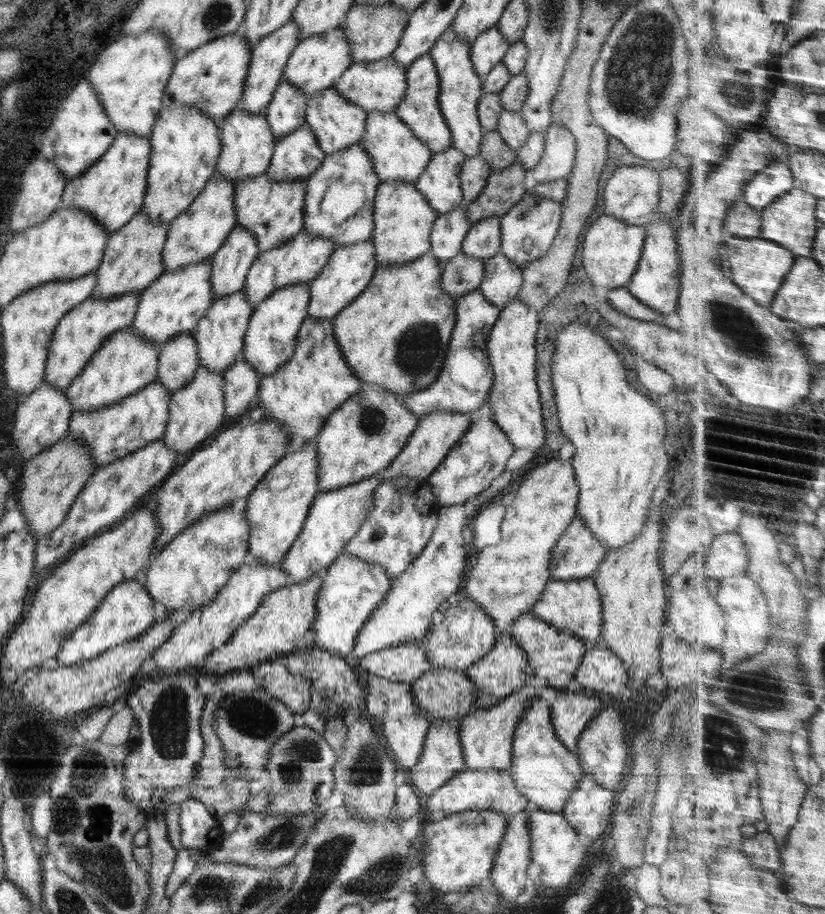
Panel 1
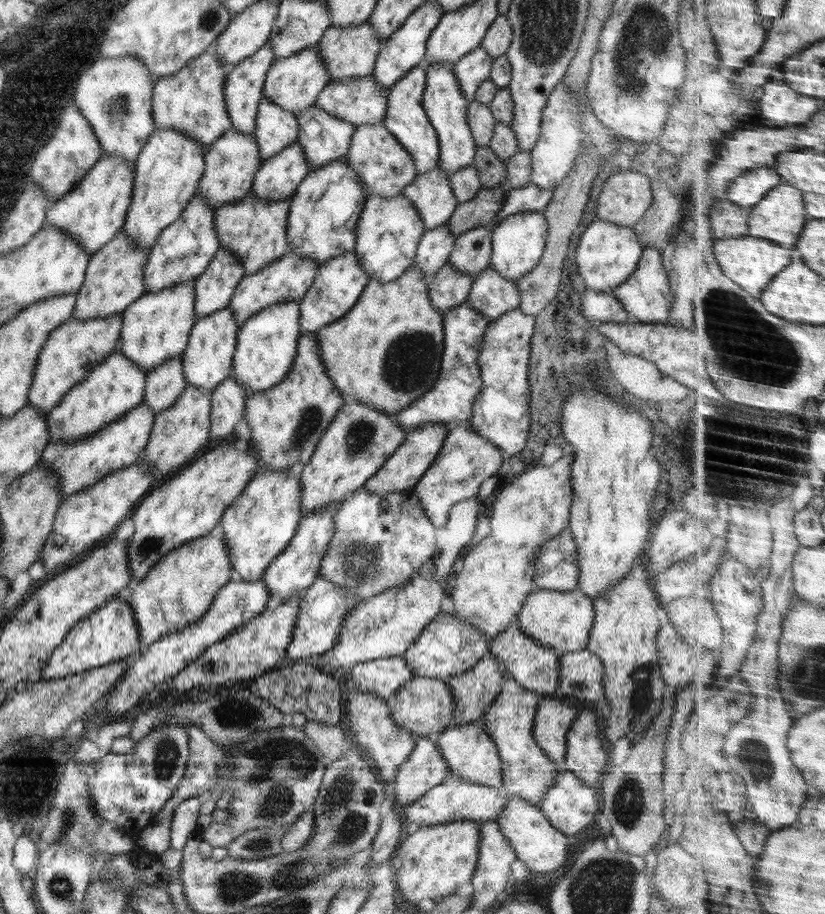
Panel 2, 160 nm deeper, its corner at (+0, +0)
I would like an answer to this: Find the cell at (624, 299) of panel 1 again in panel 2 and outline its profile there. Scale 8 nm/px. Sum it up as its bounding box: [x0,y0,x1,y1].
[579,289,637,323]

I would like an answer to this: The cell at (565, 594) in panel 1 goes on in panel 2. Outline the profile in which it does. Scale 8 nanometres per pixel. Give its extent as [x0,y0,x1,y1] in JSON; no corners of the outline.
[516,587,595,652]

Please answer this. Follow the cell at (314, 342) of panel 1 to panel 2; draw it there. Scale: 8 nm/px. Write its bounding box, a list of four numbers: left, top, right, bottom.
[246,332,344,470]

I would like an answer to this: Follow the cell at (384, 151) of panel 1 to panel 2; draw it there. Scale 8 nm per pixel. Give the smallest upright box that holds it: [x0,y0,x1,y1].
[344,123,417,197]

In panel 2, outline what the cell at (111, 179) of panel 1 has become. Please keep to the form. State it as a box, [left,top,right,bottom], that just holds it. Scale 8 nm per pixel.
[45,154,136,256]

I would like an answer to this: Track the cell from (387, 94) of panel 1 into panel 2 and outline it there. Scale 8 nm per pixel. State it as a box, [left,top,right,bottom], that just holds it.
[315,74,390,127]

